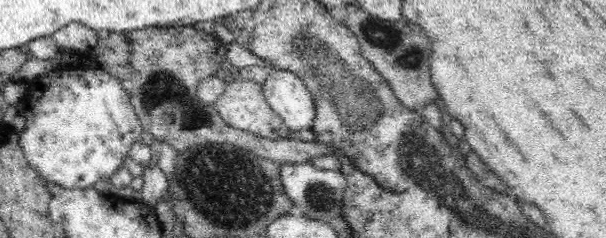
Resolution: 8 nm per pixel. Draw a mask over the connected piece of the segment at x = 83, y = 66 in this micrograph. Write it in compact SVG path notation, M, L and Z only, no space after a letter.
M72 22L53 32L51 36L64 54L71 54L80 58L79 64L64 65L64 68L74 68L78 74L48 73L48 84L34 82L28 86L28 108L32 114L26 120L25 128L19 134L19 145L30 168L36 169L40 178L48 183L65 187L66 189L88 189L99 181L108 179L122 166L124 158L129 155L134 142L140 139L143 128L130 95L124 90L118 78L108 74L96 65L95 49L100 39L95 30L83 24Z

